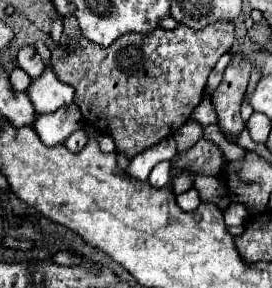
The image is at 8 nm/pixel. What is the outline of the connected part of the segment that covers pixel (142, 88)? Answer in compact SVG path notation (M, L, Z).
M179 25L179 27L173 29L173 31L157 29L157 31L153 31L153 35L123 35L121 39L117 39L115 43L111 43L109 47L101 47L101 45L91 43L91 41L85 39L85 37L79 37L77 41L71 41L71 43L67 45L69 49L73 49L73 55L67 55L63 49L55 49L55 51L53 51L53 71L55 71L55 75L57 75L61 81L65 81L65 83L69 83L71 87L75 87L75 91L77 91L77 101L75 101L75 103L81 107L85 125L95 125L95 127L99 129L99 133L107 133L107 135L115 141L117 151L123 153L123 155L127 155L127 159L131 159L133 155L143 153L145 149L157 145L161 139L169 137L171 131L175 133L175 131L189 119L191 111L199 105L199 101L201 101L201 97L203 97L203 89L205 89L205 83L207 83L207 77L209 77L211 69L215 67L215 63L219 61L219 57L231 49L231 45L233 45L233 25L229 25L229 27L205 27L205 29L201 29L201 31L193 31L191 27Z

